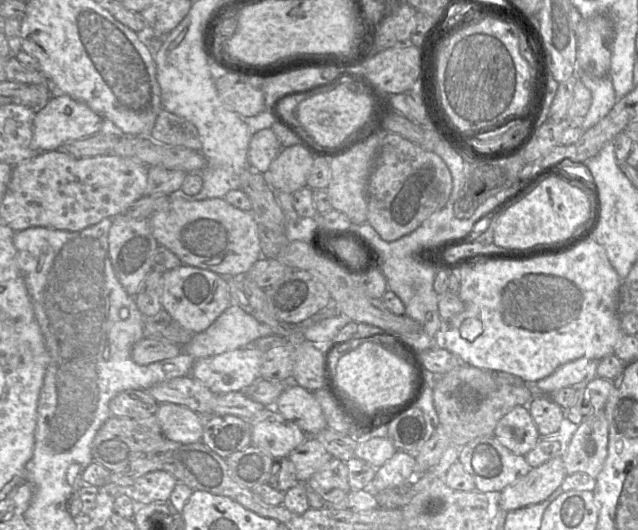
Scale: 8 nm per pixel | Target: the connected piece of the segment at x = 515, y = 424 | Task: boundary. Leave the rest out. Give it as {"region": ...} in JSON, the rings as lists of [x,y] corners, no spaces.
{"region":[[[517,406],[496,425],[493,436],[511,452],[525,456],[535,448],[540,435],[527,406]]]}

